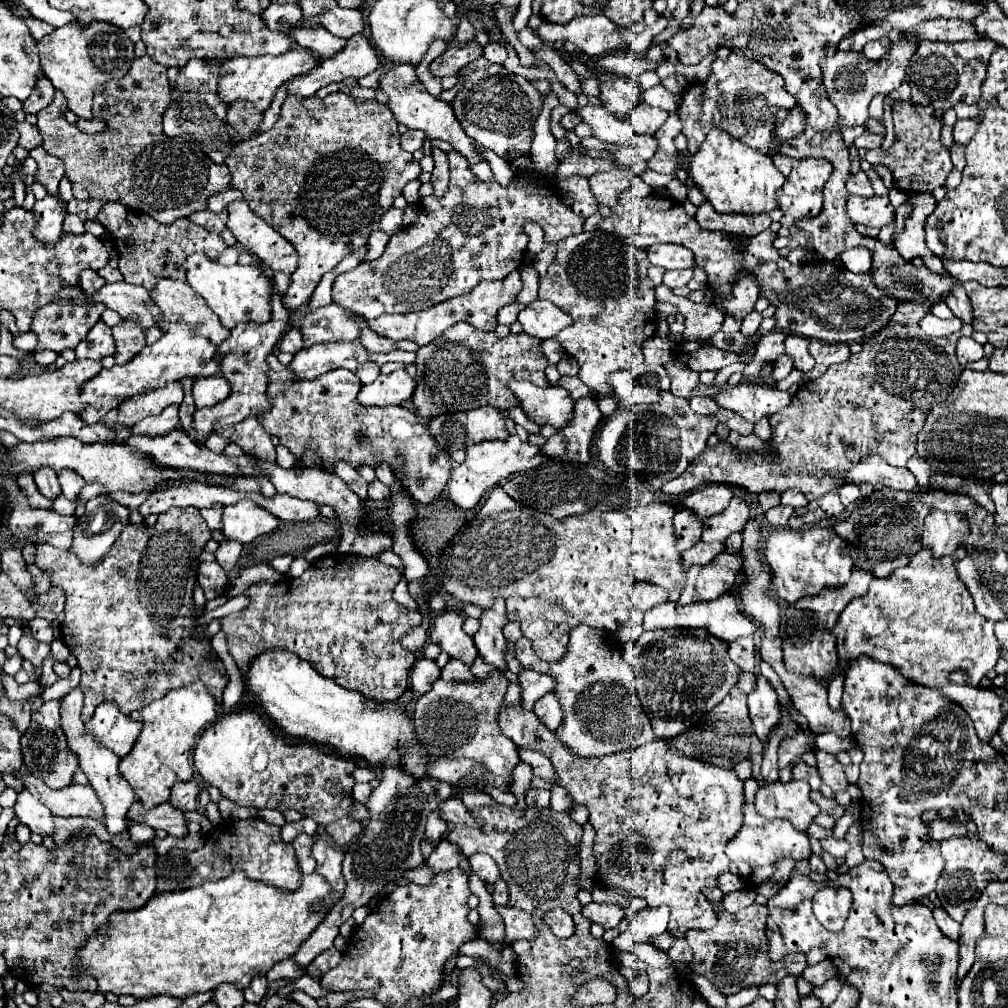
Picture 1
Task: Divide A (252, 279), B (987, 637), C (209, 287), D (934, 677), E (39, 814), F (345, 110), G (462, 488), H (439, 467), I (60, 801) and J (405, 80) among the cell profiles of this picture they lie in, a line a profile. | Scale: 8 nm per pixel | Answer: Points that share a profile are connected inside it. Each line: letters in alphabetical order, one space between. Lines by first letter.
A C
B D
E
F
G
H
I
J

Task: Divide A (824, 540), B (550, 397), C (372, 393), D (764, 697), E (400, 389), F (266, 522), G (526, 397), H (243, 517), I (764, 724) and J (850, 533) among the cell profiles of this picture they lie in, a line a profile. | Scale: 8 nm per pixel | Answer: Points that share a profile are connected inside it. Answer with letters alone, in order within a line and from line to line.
A
B G
C E
D I
F H
J

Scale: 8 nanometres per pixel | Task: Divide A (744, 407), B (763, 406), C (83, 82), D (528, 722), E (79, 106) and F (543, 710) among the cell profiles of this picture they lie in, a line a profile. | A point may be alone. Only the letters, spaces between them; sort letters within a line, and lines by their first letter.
A B
C E
D
F

